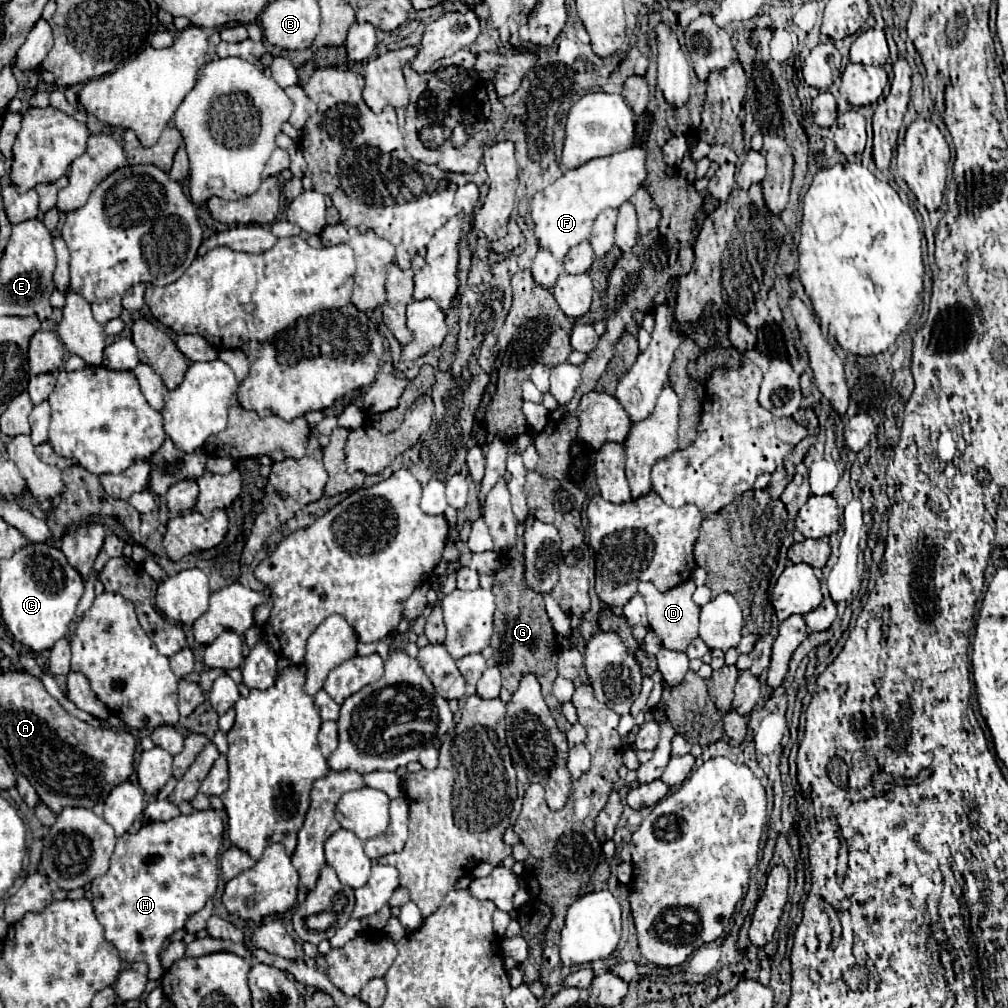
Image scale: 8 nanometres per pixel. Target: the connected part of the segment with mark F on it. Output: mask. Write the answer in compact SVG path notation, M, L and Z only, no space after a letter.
M633 145L615 155L591 159L589 163L567 171L561 179L551 183L551 187L535 193L531 201L531 219L539 249L551 251L555 259L563 263L571 247L589 239L591 225L603 209L621 207L643 185L647 175L645 159L647 151L641 145Z

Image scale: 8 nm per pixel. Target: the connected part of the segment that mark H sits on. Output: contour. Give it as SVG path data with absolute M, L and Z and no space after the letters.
M213 809L195 811L193 815L179 815L165 823L155 823L155 821L145 823L137 833L133 835L125 833L123 837L119 837L117 847L111 855L111 867L107 875L101 875L91 883L93 907L99 923L105 929L105 939L117 947L119 957L123 961L147 963L149 965L147 977L151 981L161 979L163 975L159 953L167 937L171 937L177 929L183 929L187 917L199 911L217 889L217 879L219 879L217 857L219 857L223 831L225 831L225 825Z

